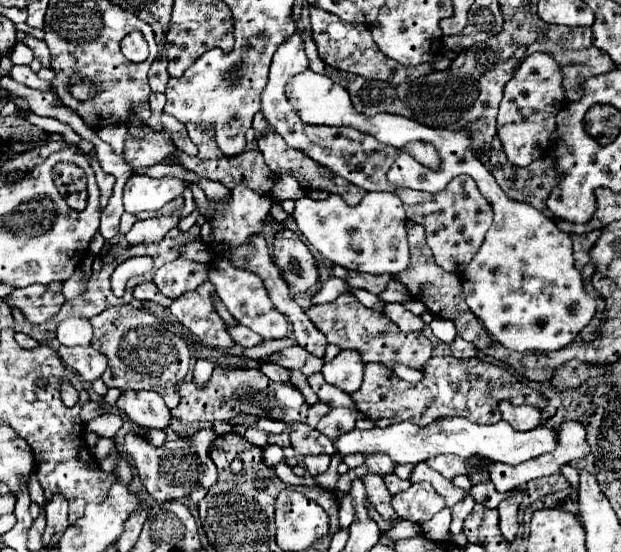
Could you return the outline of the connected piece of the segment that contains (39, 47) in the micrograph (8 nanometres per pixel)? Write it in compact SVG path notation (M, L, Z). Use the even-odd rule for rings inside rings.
M27 36L23 42L33 50L35 58L41 62L43 68L49 68L51 66L51 54L49 54L49 48L47 48L47 44L43 40L37 40L33 36Z

